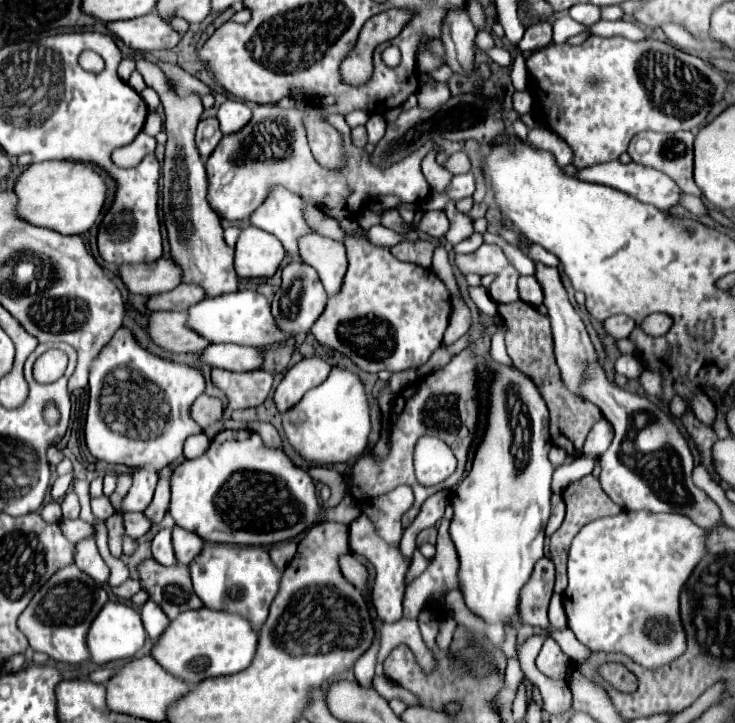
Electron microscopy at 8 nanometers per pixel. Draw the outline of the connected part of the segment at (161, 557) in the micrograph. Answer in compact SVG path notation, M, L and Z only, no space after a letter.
M168 528L160 530L154 536L154 540L152 540L152 556L162 566L176 566L178 564L178 560L174 556L174 550L172 550L172 540L170 540L170 530Z

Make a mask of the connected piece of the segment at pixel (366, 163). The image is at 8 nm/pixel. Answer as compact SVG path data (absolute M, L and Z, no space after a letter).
M276 104L266 106L254 106L250 122L232 134L226 134L212 156L206 160L208 168L208 202L212 210L226 218L226 220L246 220L252 216L252 212L264 204L272 188L284 186L290 192L296 192L302 200L312 202L324 216L334 218L336 222L354 218L360 214L362 206L370 204L370 200L376 200L378 196L396 196L402 202L420 202L430 194L430 184L426 182L420 162L428 148L432 148L432 142L424 144L410 156L402 158L400 162L382 168L374 166L370 160L370 154L358 146L352 144L350 138L350 126L346 124L344 116L330 114L324 120L330 122L336 130L344 136L344 146L350 156L348 170L346 172L328 172L316 164L308 140L306 140L306 128L304 128L304 116L308 108L298 110L284 110Z

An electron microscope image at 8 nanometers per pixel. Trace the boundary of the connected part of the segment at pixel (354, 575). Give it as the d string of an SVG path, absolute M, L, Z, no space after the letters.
M342 554L340 556L340 570L342 570L342 574L352 582L352 584L356 584L356 588L360 588L364 594L366 594L366 568L356 560L356 558L352 558L352 554Z

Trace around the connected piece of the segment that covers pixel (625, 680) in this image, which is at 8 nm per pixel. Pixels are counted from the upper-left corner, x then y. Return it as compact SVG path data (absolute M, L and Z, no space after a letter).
M604 664L600 668L600 674L604 676L604 680L608 680L620 692L634 692L636 690L636 678L622 664Z

